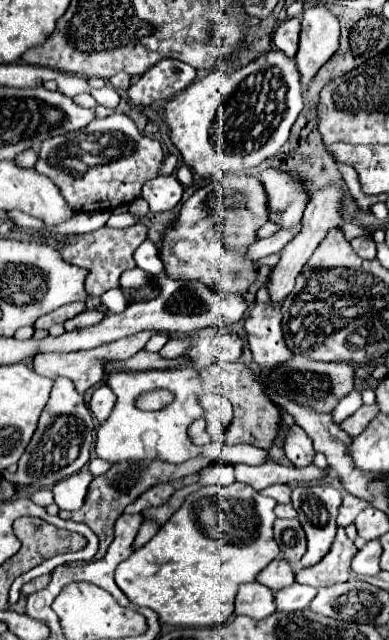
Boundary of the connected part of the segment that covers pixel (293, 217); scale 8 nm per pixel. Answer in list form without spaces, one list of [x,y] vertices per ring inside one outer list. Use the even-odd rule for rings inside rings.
[[[265,169],[261,173],[261,181],[267,193],[267,209],[271,221],[279,223],[281,227],[297,225],[309,201],[305,185],[275,169]]]

